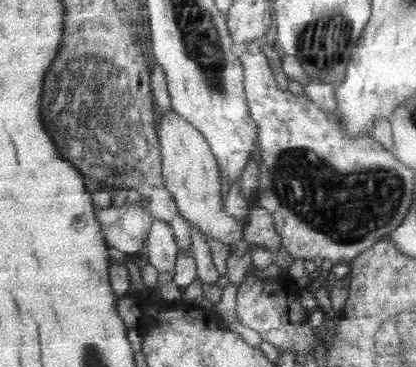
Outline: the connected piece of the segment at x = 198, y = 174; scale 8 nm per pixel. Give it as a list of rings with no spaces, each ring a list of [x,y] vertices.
[[[176,111],[163,114],[158,124],[158,134],[163,154],[163,174],[166,186],[173,194],[181,213],[192,226],[197,226],[206,240],[214,240],[231,245],[243,239],[244,222],[236,220],[224,210],[222,201],[222,184],[217,156],[201,130],[190,124]]]

